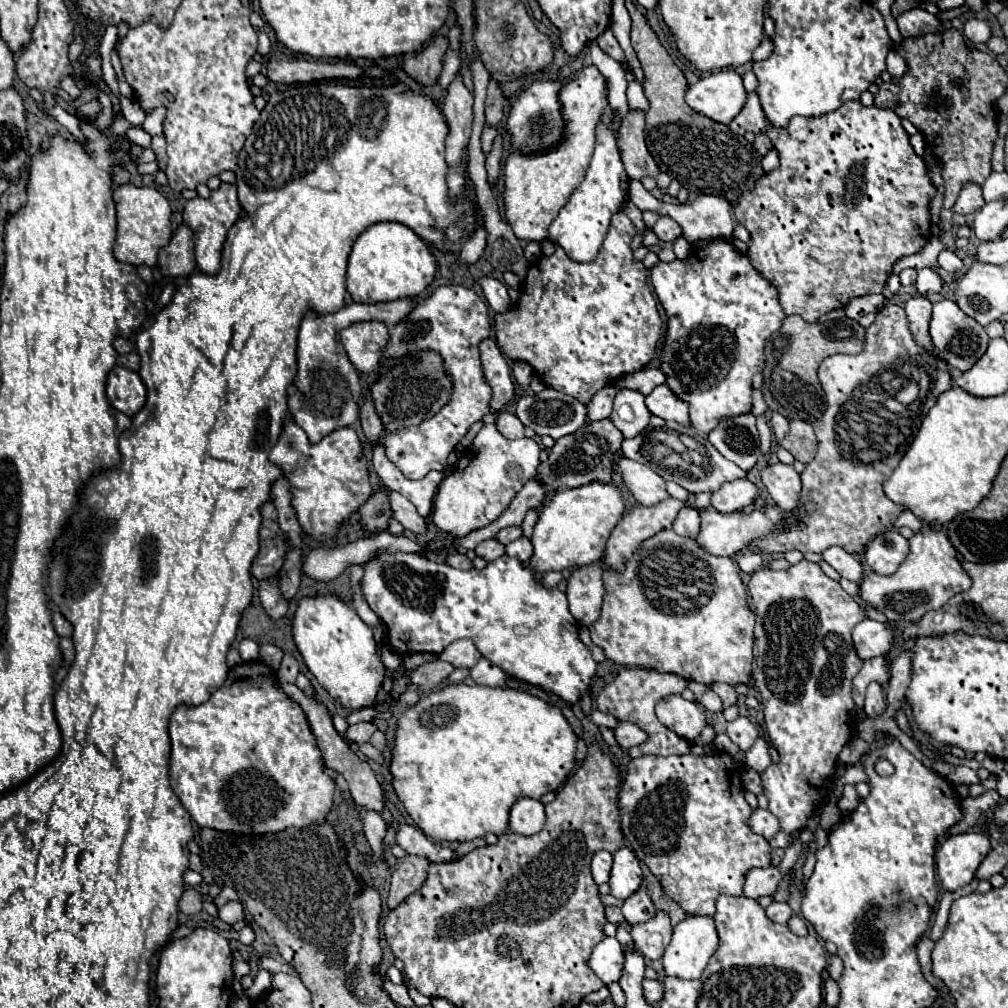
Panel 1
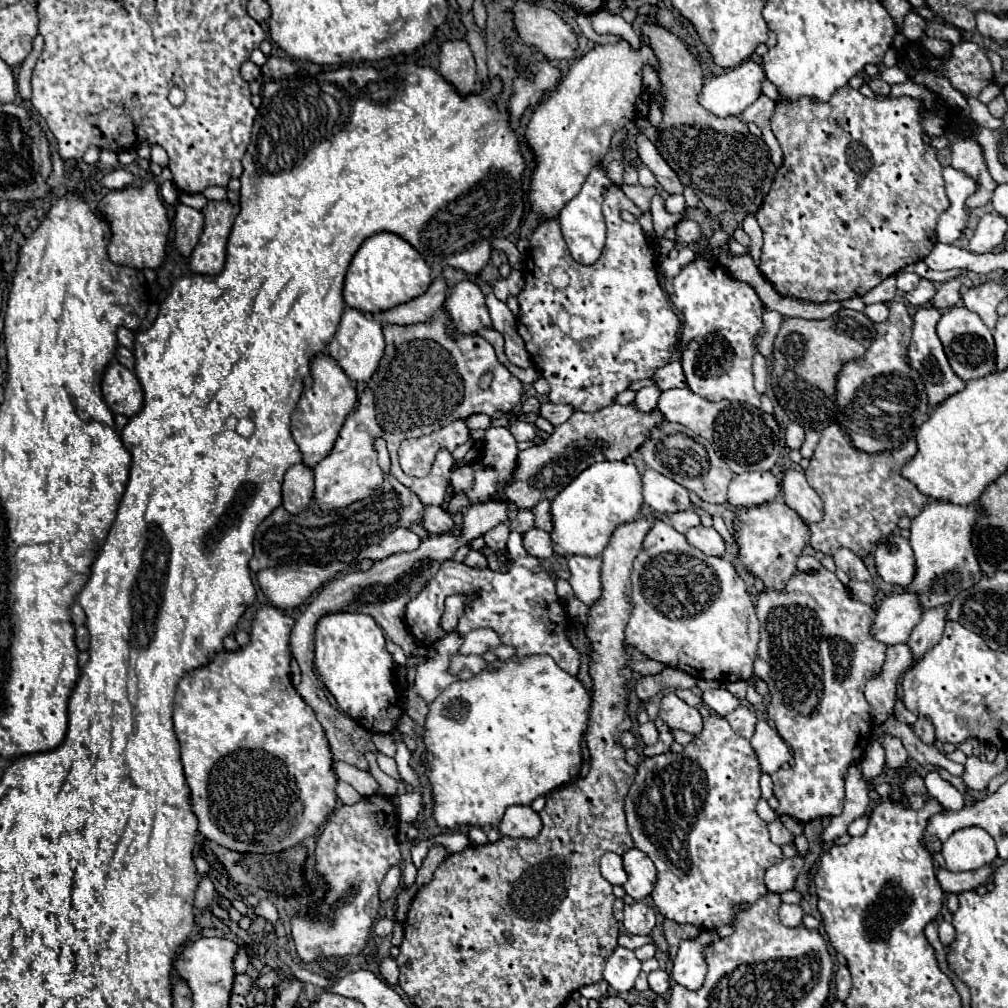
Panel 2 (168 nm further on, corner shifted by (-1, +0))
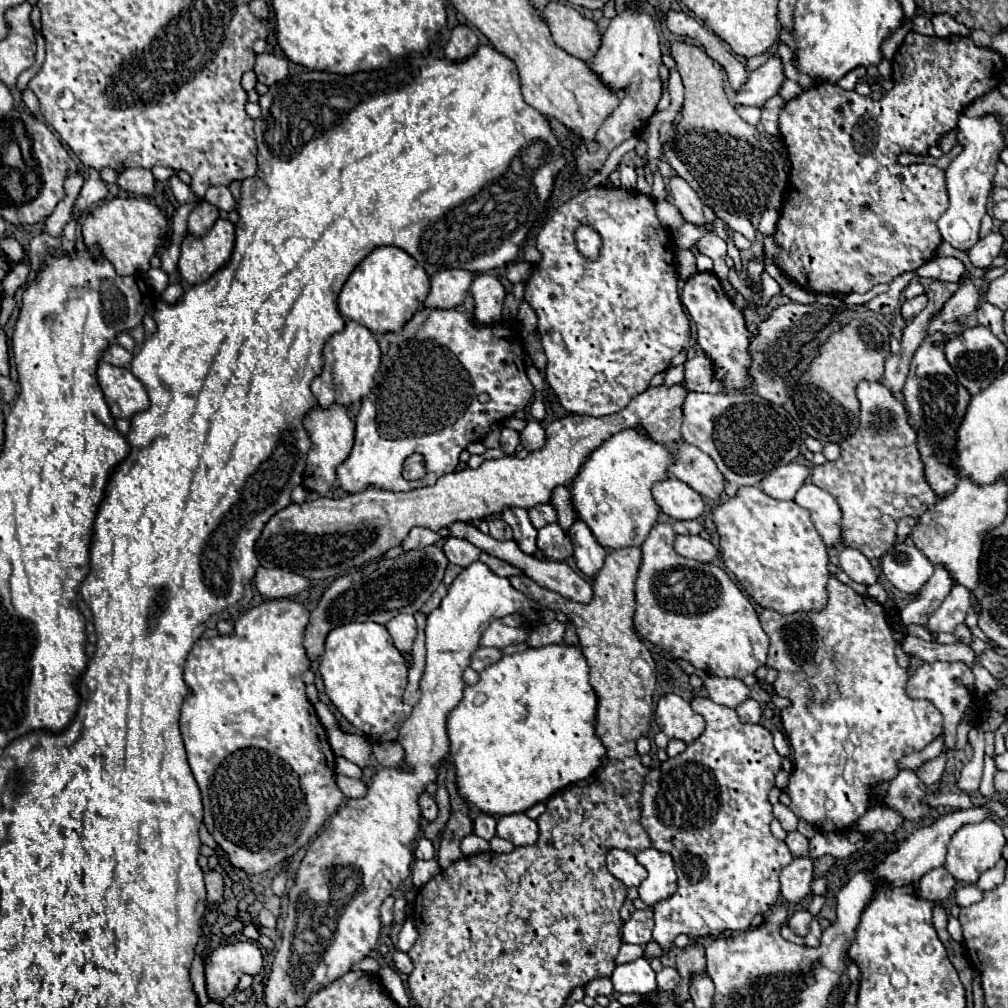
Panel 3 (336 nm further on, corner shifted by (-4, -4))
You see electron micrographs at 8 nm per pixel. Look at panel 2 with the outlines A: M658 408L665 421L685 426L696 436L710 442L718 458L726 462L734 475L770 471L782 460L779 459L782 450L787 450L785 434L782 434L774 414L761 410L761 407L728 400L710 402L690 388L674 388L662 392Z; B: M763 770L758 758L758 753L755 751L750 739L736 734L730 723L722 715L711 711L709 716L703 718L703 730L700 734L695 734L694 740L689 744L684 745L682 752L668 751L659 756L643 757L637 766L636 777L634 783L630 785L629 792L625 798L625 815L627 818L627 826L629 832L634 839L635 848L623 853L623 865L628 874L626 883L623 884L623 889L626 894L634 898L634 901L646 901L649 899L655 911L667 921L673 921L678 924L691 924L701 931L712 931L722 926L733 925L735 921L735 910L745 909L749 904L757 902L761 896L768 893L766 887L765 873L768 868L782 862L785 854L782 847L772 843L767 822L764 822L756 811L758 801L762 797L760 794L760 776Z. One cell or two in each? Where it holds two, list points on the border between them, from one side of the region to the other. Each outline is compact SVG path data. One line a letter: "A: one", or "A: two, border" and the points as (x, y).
A: one
B: two, border (635, 847), (640, 849), (655, 865), (655, 884), (649, 899)

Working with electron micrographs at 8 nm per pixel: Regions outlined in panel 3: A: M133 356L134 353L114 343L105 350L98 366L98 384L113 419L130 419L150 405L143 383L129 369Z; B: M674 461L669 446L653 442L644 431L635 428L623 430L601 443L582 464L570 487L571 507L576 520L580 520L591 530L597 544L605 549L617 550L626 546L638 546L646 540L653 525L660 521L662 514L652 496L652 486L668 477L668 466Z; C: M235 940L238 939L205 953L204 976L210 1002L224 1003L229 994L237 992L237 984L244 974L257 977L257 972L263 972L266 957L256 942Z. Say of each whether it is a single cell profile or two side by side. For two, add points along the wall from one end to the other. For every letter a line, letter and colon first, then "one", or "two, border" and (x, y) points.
A: two, border (102, 361), (115, 365), (128, 368)
B: one
C: one

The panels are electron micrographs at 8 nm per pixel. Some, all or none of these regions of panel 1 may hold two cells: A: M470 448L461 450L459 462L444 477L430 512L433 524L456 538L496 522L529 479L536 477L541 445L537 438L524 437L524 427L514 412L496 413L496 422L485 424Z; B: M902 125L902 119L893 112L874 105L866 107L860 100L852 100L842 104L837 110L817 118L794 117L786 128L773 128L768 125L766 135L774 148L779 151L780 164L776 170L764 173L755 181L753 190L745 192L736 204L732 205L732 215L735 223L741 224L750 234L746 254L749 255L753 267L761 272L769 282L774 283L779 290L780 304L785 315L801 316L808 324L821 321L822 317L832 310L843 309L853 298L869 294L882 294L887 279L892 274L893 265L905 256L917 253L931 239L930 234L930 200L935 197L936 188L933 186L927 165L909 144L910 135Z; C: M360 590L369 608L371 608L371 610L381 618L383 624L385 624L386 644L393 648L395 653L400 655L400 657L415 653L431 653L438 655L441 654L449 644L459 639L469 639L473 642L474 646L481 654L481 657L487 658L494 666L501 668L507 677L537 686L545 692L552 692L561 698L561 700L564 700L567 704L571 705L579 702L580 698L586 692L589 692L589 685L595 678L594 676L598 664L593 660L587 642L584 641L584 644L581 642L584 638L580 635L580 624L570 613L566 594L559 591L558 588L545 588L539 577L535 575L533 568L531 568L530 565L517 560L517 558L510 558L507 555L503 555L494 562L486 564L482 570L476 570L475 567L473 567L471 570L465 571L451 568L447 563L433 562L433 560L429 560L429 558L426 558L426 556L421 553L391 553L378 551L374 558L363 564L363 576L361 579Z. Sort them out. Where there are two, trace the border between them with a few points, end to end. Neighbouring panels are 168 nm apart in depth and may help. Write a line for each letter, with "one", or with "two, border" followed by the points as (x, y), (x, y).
A: two, border (495, 423), (496, 429), (509, 439), (524, 437)
B: one
C: one

